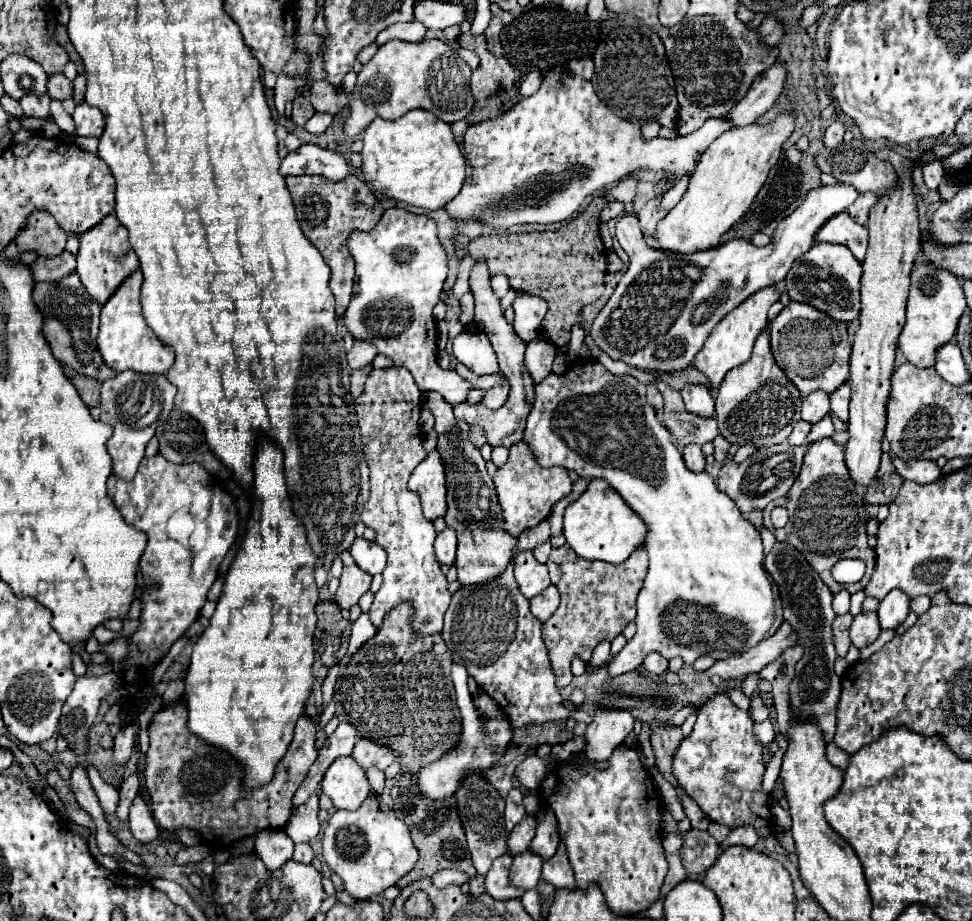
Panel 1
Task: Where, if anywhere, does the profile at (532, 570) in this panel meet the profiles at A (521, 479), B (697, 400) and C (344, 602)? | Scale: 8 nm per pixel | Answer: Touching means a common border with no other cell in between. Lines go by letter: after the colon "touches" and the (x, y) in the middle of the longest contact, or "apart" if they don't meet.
A: apart
B: apart
C: apart

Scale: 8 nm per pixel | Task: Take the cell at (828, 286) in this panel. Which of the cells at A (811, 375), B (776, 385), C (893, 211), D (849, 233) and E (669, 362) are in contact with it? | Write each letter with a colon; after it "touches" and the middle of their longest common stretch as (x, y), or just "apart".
A: touches (819, 310)
B: apart
C: touches (860, 289)
D: touches (843, 245)
E: touches (794, 261)

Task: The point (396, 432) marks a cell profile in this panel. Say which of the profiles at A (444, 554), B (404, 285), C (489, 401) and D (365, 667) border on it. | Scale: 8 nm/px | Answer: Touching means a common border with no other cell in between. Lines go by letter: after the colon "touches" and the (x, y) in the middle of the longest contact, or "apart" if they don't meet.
A: touches (434, 550)
B: touches (411, 375)
C: apart
D: touches (412, 619)

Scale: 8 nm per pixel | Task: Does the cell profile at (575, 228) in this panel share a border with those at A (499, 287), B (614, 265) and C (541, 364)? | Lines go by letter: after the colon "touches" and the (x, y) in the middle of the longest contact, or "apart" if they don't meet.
A: touches (506, 278)
B: touches (606, 262)
C: touches (548, 339)

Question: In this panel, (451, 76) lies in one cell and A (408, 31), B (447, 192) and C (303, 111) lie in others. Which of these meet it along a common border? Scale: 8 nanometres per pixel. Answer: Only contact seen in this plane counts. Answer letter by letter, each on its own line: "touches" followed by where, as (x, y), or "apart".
A: touches (401, 39)
B: touches (406, 113)
C: touches (308, 101)

